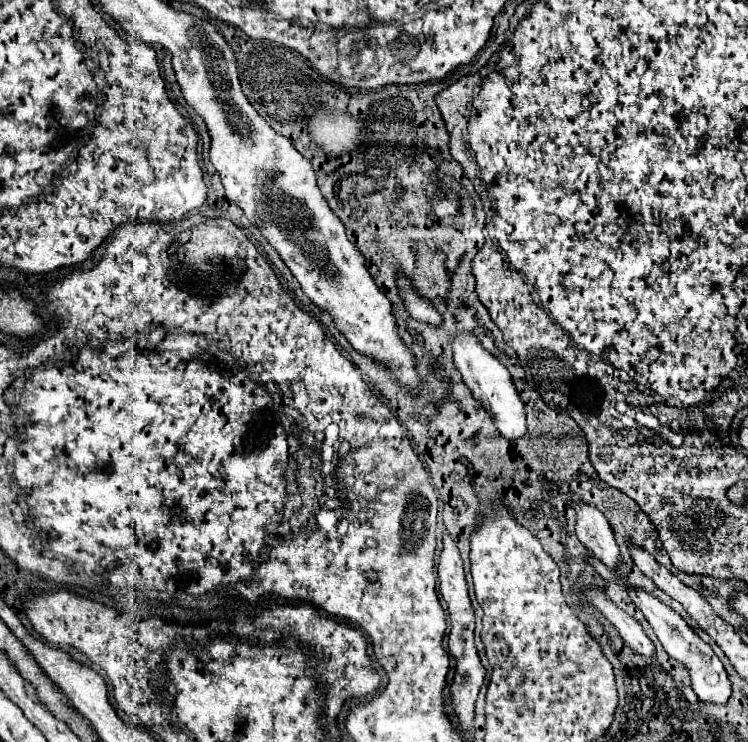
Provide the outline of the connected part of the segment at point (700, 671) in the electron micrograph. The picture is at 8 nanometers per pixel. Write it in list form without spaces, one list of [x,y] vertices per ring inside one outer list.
[[[630,587],[630,597],[636,603],[636,607],[644,613],[648,623],[652,625],[652,629],[654,629],[656,637],[660,639],[660,643],[664,645],[666,653],[670,657],[674,657],[676,661],[680,661],[682,665],[686,665],[686,669],[690,671],[690,677],[692,677],[692,689],[698,695],[698,699],[706,701],[706,703],[720,703],[720,705],[724,705],[730,699],[730,693],[732,693],[730,679],[728,679],[728,675],[726,675],[726,671],[722,667],[722,661],[712,651],[712,647],[698,637],[698,633],[682,619],[680,613],[670,609],[658,597],[650,595],[648,591],[644,591],[640,587],[638,589]]]

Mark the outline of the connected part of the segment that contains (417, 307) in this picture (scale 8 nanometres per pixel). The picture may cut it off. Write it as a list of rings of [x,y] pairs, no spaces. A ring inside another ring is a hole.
[[[398,277],[398,289],[400,289],[400,297],[402,297],[404,303],[406,303],[408,313],[410,313],[414,319],[418,319],[418,321],[422,321],[422,323],[430,323],[430,325],[434,325],[434,327],[442,323],[440,313],[438,313],[424,297],[418,295],[418,291],[412,287],[412,283],[410,283],[408,277]]]

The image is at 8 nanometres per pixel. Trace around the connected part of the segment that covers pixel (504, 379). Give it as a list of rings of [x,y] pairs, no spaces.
[[[466,331],[458,333],[450,341],[450,347],[454,355],[454,365],[460,371],[462,381],[466,383],[474,399],[478,399],[486,407],[486,411],[492,415],[498,431],[510,441],[522,437],[526,433],[526,413],[508,369],[478,343],[478,337],[474,333],[466,333]]]

